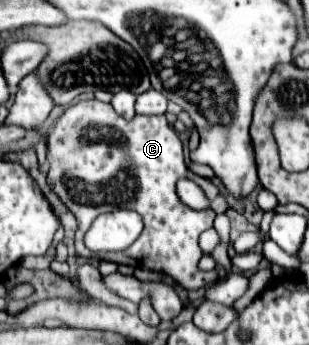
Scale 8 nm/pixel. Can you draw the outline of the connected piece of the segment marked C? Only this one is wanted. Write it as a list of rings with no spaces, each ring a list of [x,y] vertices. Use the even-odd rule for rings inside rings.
[[[83,100],[63,112],[59,122],[47,132],[47,182],[77,218],[75,250],[79,256],[163,272],[181,282],[187,290],[199,290],[215,282],[215,272],[197,268],[197,262],[203,256],[197,240],[203,230],[213,228],[215,212],[211,208],[193,210],[185,206],[177,196],[177,180],[193,180],[203,188],[209,200],[217,196],[217,188],[185,166],[181,148],[181,140],[177,132],[169,128],[165,116],[137,114],[127,122],[111,104],[101,100]],[[119,208],[135,210],[143,218],[145,226],[141,236],[129,250],[93,254],[85,248],[83,234],[99,214]]]

